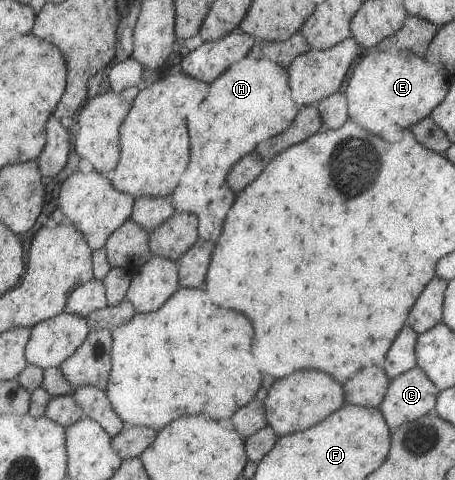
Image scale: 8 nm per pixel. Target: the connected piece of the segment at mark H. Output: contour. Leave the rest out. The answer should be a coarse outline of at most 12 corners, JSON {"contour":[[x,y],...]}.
{"contour":[[246,55],[188,114],[172,192],[216,243],[232,164],[292,124],[287,70]]}

